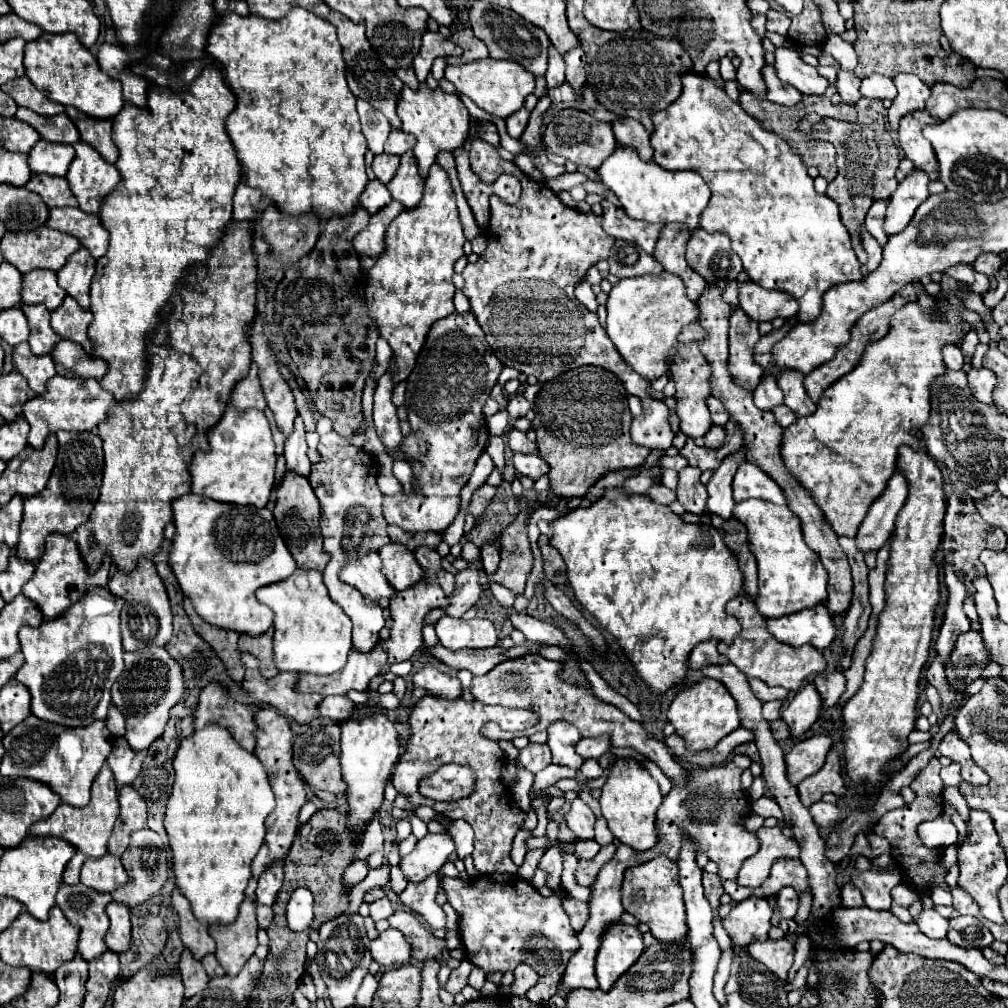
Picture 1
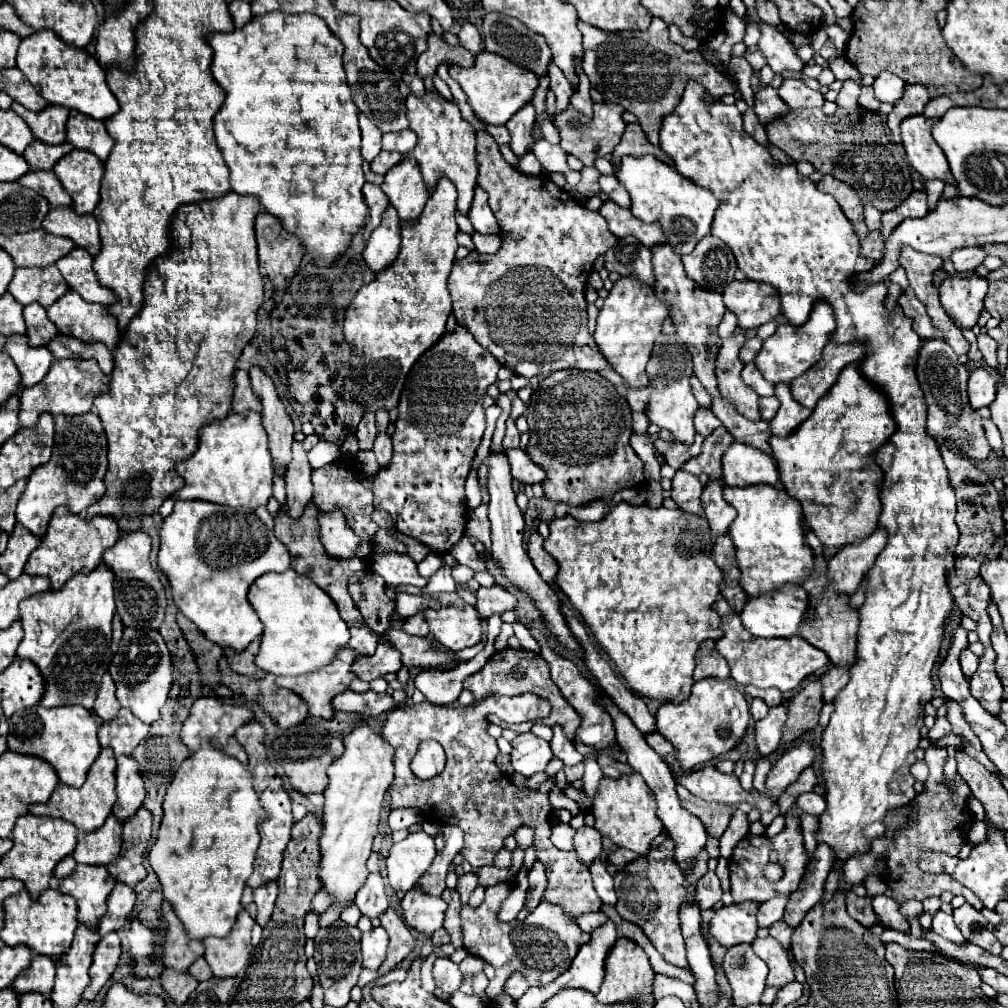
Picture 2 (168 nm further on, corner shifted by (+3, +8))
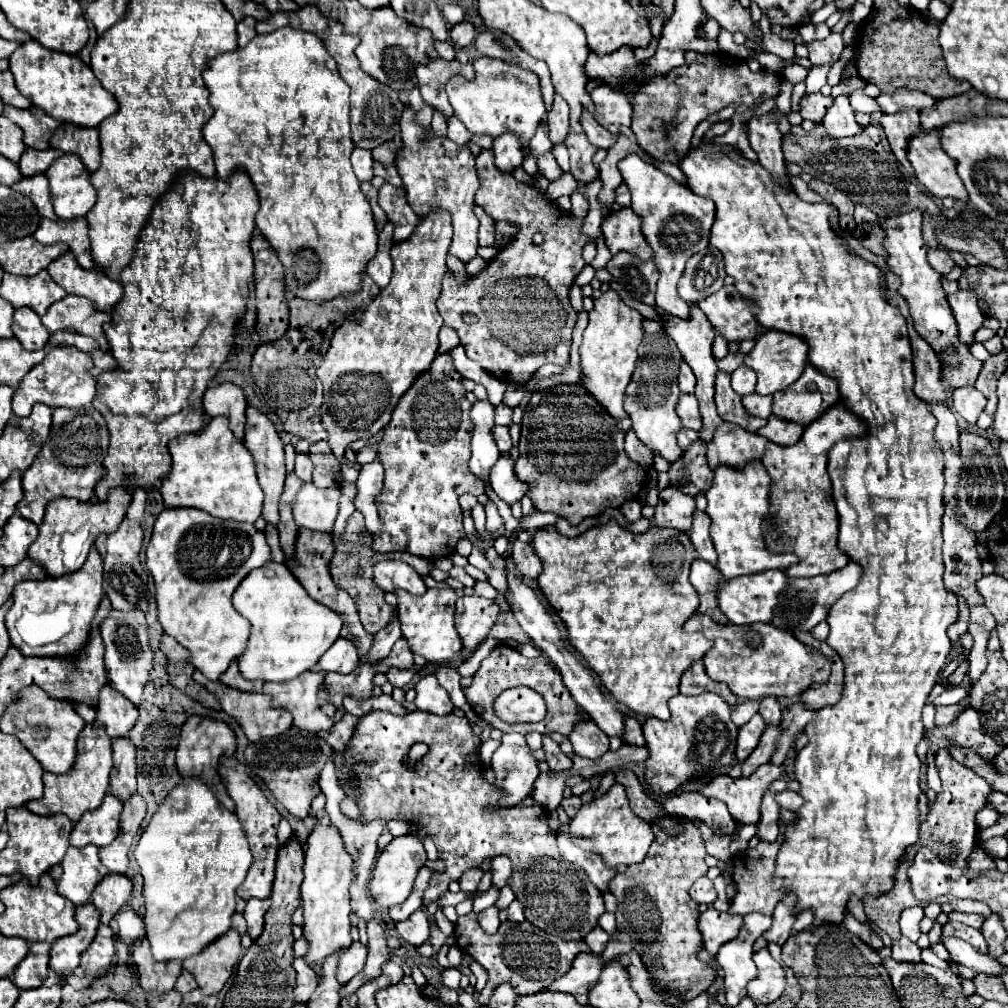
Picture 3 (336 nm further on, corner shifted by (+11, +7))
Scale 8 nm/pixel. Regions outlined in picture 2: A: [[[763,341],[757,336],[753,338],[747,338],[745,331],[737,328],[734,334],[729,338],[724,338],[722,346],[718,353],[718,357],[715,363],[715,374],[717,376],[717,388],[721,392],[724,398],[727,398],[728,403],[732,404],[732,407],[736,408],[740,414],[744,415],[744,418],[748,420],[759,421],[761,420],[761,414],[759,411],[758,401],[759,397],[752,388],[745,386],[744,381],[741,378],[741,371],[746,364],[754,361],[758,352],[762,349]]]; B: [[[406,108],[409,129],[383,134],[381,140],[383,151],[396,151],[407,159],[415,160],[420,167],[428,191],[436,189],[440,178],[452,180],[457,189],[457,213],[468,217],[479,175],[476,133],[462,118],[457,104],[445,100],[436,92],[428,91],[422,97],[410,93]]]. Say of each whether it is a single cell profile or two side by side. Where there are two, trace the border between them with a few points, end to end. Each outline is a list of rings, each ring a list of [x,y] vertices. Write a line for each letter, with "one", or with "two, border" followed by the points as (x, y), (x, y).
A: two, border (747, 338), (738, 351), (738, 358), (744, 365)
B: two, border (408, 129), (416, 137), (416, 143), (404, 156)

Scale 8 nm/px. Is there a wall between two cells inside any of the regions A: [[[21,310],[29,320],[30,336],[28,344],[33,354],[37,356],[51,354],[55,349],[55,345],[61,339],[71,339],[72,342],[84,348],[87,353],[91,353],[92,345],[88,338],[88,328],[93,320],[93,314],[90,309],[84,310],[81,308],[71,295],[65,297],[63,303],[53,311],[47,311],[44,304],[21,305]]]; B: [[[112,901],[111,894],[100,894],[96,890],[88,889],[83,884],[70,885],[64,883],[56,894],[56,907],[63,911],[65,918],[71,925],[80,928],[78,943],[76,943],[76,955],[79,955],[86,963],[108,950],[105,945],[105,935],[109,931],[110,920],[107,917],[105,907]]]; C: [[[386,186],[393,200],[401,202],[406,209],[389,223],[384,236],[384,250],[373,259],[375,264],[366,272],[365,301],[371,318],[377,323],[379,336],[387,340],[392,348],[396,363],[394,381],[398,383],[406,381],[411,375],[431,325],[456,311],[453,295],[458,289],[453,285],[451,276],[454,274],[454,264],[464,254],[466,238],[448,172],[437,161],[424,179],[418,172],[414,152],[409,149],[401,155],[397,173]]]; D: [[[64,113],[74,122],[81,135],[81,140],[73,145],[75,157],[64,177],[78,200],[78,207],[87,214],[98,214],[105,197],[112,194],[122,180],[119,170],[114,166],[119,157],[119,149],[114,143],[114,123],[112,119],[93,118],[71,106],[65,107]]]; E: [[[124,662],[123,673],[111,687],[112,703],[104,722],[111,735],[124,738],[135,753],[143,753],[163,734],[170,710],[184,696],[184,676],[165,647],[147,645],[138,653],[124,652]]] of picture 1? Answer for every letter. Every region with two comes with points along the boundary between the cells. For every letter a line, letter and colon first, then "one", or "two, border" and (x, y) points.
A: two, border (50, 311), (50, 327), (61, 338)
B: one
C: two, border (424, 179), (423, 192), (418, 204), (406, 209)
D: two, border (80, 141), (86, 141), (104, 159), (113, 164)
E: two, border (113, 703), (125, 722), (122, 736)

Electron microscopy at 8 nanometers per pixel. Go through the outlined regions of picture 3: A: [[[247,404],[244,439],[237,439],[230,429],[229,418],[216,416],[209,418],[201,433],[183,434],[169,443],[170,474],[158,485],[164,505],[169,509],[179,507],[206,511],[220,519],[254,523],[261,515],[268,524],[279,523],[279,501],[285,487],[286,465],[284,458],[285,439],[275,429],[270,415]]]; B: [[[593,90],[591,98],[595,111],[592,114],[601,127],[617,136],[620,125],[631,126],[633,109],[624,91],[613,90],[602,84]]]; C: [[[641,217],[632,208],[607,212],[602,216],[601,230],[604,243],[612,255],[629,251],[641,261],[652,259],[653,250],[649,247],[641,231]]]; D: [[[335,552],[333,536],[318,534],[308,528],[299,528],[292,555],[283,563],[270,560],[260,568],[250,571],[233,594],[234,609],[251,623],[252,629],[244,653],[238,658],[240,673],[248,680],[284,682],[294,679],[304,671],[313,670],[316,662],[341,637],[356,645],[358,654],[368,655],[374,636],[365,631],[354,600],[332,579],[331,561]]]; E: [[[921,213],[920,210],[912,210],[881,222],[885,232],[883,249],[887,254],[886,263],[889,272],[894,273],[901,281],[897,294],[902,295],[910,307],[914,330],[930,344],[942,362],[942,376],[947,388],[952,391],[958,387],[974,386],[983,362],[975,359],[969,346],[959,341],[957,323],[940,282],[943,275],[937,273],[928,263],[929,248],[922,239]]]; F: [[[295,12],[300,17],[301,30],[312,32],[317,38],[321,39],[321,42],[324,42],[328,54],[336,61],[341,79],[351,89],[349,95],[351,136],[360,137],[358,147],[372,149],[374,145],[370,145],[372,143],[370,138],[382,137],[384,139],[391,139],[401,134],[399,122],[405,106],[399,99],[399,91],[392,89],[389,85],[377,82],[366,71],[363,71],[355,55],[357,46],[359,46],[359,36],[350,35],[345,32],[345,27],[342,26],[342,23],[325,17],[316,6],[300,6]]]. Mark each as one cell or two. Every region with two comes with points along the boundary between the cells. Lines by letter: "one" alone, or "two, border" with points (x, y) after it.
A: two, border (243, 440), (244, 446), (255, 463), (256, 477), (262, 492), (261, 514)
B: one
C: one
D: two, border (283, 563), (313, 598), (337, 614), (342, 621), (340, 635)
E: one
F: one

